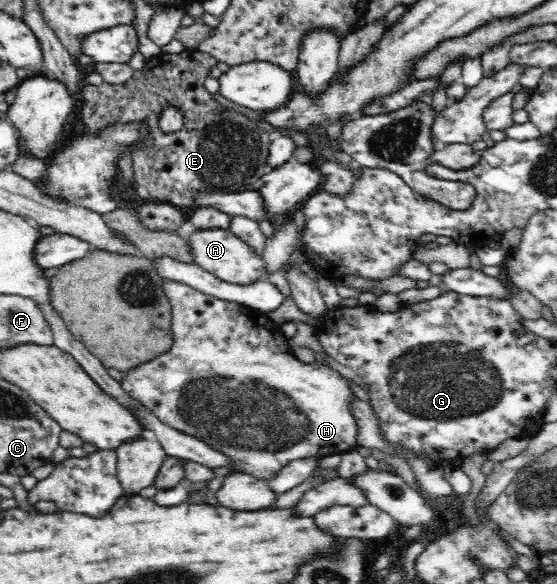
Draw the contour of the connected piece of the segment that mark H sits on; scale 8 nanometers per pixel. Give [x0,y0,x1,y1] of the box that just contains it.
[121,279,358,479]

